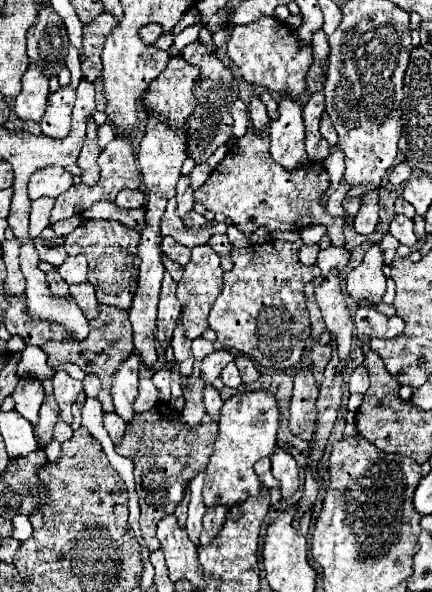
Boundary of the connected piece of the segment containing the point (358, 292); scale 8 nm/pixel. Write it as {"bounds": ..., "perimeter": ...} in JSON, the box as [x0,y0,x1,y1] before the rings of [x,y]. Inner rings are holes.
{"bounds":[347,244,387,304],"perimeter":[[[371,244],[363,256],[363,262],[347,274],[347,292],[355,302],[363,298],[375,304],[381,302],[387,284],[387,278],[381,272],[383,266],[383,248],[379,244]]]}

